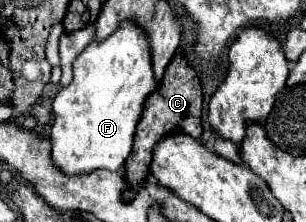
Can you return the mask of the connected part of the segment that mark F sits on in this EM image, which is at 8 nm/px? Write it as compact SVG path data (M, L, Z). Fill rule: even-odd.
M125 21L103 41L93 41L73 63L73 81L53 99L53 161L67 175L95 169L117 171L127 155L143 105L159 89L153 73L149 37L137 23Z

